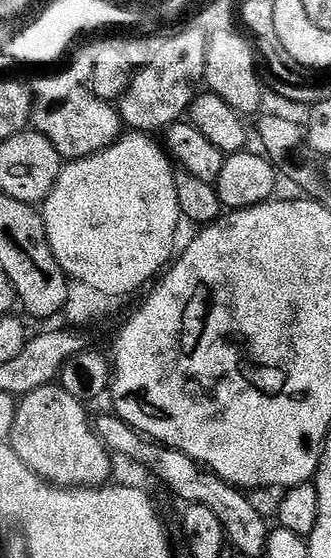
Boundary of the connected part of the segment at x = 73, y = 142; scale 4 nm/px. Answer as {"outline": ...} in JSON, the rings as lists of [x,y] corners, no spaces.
{"outline":[[[88,58],[77,59],[73,67],[58,75],[49,75],[31,87],[32,130],[47,137],[65,161],[91,157],[116,143],[123,134],[120,110],[110,100],[99,98],[88,84],[90,66]]]}

